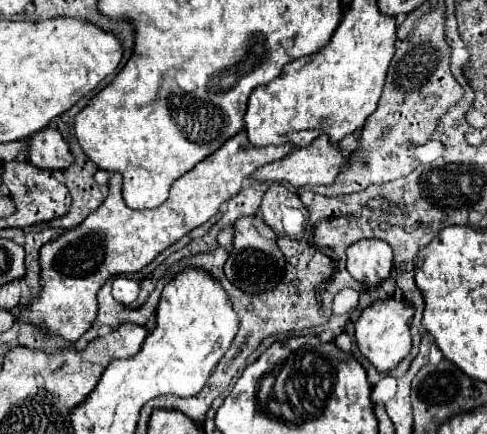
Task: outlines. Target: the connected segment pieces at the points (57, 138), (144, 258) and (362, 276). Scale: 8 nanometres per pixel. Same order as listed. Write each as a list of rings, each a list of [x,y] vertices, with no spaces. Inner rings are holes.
[[[42,129],[36,133],[28,145],[30,163],[46,171],[64,171],[74,161],[66,141],[56,129]]]
[[[242,129],[242,133],[230,137],[230,141],[226,141],[218,153],[206,157],[206,161],[200,161],[180,181],[174,181],[168,201],[150,211],[130,209],[124,203],[122,175],[114,173],[108,183],[110,193],[106,201],[94,213],[90,213],[82,225],[62,233],[42,247],[42,293],[28,309],[20,311],[20,317],[24,321],[34,321],[34,325],[42,325],[46,333],[62,335],[68,341],[80,339],[96,319],[96,293],[110,277],[138,273],[144,269],[166,247],[174,245],[192,229],[214,217],[220,211],[220,205],[234,197],[242,189],[244,179],[248,179],[258,167],[286,157],[292,149],[294,145],[250,145],[246,129]]]
[[[362,239],[348,247],[348,271],[356,281],[374,287],[392,271],[392,249],[380,239]]]

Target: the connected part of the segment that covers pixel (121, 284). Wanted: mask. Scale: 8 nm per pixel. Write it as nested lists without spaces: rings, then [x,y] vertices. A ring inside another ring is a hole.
[[[118,277],[112,283],[112,297],[122,303],[122,305],[130,305],[136,297],[138,297],[138,281],[134,279],[126,279],[126,277]]]

